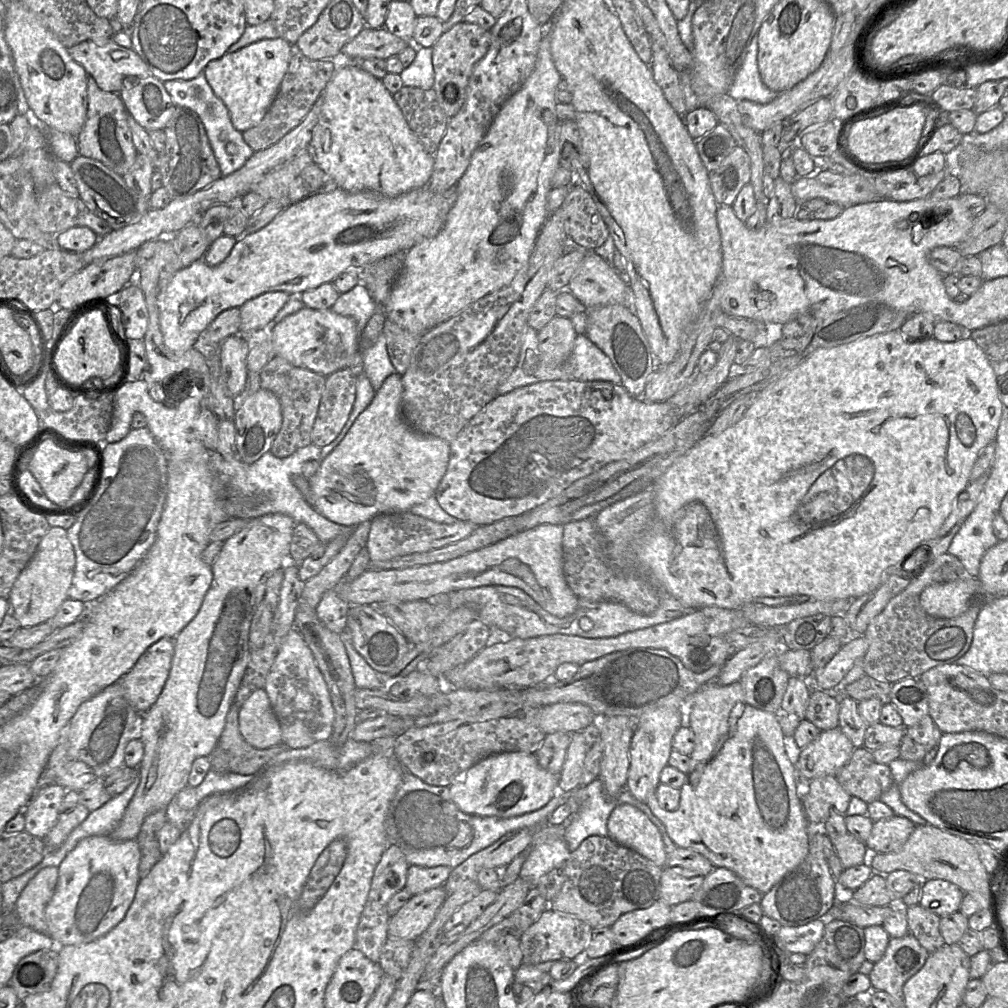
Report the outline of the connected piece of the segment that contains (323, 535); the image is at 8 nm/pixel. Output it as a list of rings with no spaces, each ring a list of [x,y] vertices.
[[[364,372],[357,374],[356,399],[350,416],[337,438],[330,444],[319,448],[313,443],[299,448],[286,458],[278,458],[270,451],[265,453],[253,464],[246,464],[238,459],[226,460],[217,450],[210,450],[210,467],[226,485],[231,493],[230,501],[227,502],[229,518],[242,518],[251,520],[266,514],[284,514],[291,517],[296,523],[304,523],[325,544],[336,536],[347,533],[349,537],[353,533],[352,527],[338,525],[327,519],[309,505],[299,489],[294,485],[292,476],[302,473],[302,466],[309,460],[324,460],[342,441],[356,418],[369,406],[376,392],[369,378]]]

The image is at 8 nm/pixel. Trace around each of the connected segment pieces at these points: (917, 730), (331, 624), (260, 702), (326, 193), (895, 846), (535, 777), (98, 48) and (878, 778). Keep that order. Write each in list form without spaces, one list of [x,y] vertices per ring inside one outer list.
[[[925,715],[916,724],[906,728],[899,745],[899,758],[922,761],[927,752],[939,743],[941,735],[931,716]]]
[[[330,589],[322,596],[315,607],[319,620],[331,631],[341,634],[346,628],[350,604]]]
[[[265,688],[253,691],[241,706],[239,730],[245,741],[257,749],[282,743],[281,726]]]
[[[428,186],[414,189],[397,197],[387,197],[370,191],[348,192],[339,187],[331,188],[330,190],[322,190],[315,193],[297,203],[286,207],[281,211],[269,224],[260,230],[247,235],[243,239],[236,242],[227,258],[216,266],[209,266],[203,259],[193,262],[187,267],[179,269],[171,281],[167,285],[165,291],[159,295],[159,321],[160,330],[163,335],[166,347],[176,353],[183,354],[185,351],[192,348],[200,333],[223,311],[242,306],[246,301],[257,297],[260,294],[269,291],[283,291],[288,294],[303,293],[304,291],[314,289],[321,284],[332,282],[343,272],[350,269],[361,270],[382,258],[392,254],[402,254],[411,249],[417,243],[434,237],[442,229],[447,214],[455,201],[455,189],[451,189],[445,193],[434,193]]]
[[[898,815],[874,821],[866,847],[871,854],[897,852],[915,827],[914,822]]]
[[[504,752],[499,754],[490,755],[477,762],[472,767],[468,768],[463,774],[461,774],[457,779],[455,779],[452,784],[449,786],[450,796],[453,802],[459,807],[460,810],[467,814],[478,815],[478,816],[496,816],[502,818],[519,816],[528,812],[536,811],[544,807],[555,795],[557,792],[567,792],[567,791],[558,791],[559,775],[552,774],[547,770],[543,769],[535,756],[532,753],[526,752]]]
[[[112,39],[102,43],[83,41],[68,48],[68,52],[106,92],[119,94],[128,76],[142,79],[152,75],[133,49],[120,46]]]
[[[865,747],[855,748],[850,760],[838,771],[835,777],[848,794],[867,804],[879,800],[880,796],[888,791],[893,784],[889,766],[877,763],[872,752]]]

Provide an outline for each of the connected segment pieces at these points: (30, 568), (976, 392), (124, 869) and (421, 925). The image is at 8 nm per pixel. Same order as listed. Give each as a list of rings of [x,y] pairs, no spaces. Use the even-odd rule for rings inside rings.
[[[50,527],[10,591],[10,609],[21,627],[39,625],[57,613],[61,604],[68,598],[75,564],[75,553],[67,531],[61,527]]]
[[[893,330],[835,347],[818,348],[786,375],[757,392],[742,418],[736,424],[717,435],[705,434],[689,450],[677,456],[669,467],[657,478],[652,486],[654,491],[655,519],[651,526],[637,538],[635,545],[637,559],[659,589],[676,598],[684,606],[694,610],[712,606],[724,609],[740,609],[742,606],[758,602],[759,598],[764,597],[796,598],[807,596],[814,600],[852,600],[863,596],[875,590],[881,584],[889,568],[898,564],[922,542],[932,539],[937,535],[949,516],[957,496],[969,484],[970,473],[979,452],[996,438],[1003,408],[1004,405],[998,396],[997,375],[983,350],[972,338],[961,338],[954,342],[940,342],[934,337],[924,340],[907,341],[899,330]]]
[[[90,836],[82,839],[73,850],[71,850],[62,863],[58,867],[58,882],[54,895],[49,901],[45,909],[45,919],[47,924],[47,935],[55,942],[55,947],[63,947],[66,945],[83,944],[94,941],[109,931],[111,931],[116,925],[118,925],[125,917],[130,905],[132,904],[138,884],[141,880],[139,876],[139,863],[141,860],[142,851],[139,847],[137,840],[124,840],[117,841],[110,836]]]
[[[443,886],[413,895],[390,917],[388,938],[416,941],[430,926],[447,897]]]

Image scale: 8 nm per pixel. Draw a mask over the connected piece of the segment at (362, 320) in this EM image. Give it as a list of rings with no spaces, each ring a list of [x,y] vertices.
[[[360,282],[351,290],[340,294],[331,309],[337,314],[353,318],[361,339],[365,327],[377,307],[377,303],[371,297],[366,286]]]

